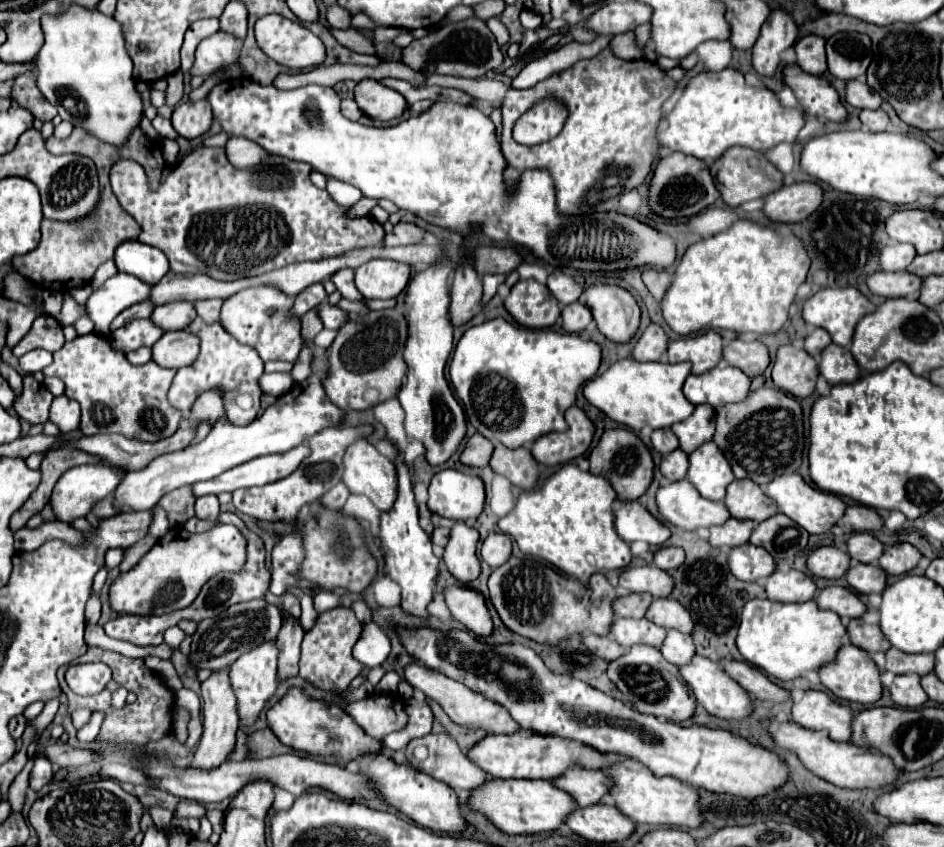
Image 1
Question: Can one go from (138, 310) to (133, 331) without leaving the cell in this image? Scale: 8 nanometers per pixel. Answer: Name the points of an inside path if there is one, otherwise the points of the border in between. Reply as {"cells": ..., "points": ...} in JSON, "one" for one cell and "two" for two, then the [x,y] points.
{"cells":"two","points":[[111,333],[114,333],[116,330],[119,330],[122,326],[125,326],[128,322],[131,322],[132,320],[149,319]]}

